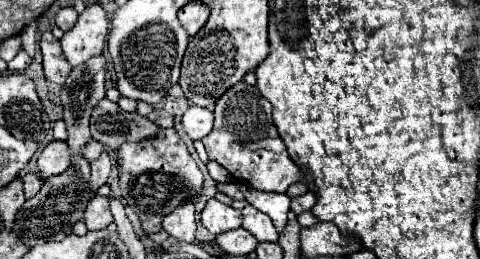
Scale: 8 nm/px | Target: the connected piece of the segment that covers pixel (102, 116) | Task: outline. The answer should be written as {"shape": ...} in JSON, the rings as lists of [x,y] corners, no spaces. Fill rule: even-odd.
{"shape":[[[107,97],[97,103],[91,115],[91,135],[101,141],[107,149],[117,149],[127,141],[153,137],[157,125],[139,113],[121,111],[121,107]]]}

